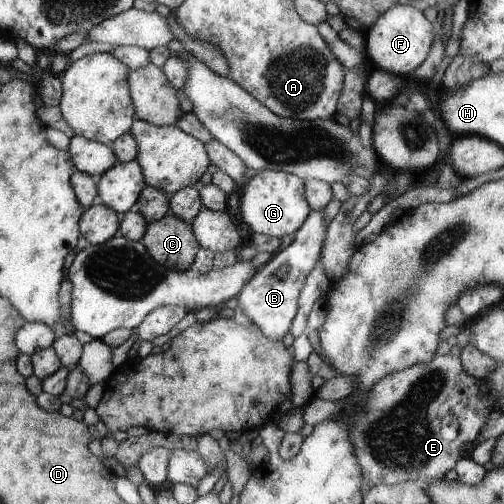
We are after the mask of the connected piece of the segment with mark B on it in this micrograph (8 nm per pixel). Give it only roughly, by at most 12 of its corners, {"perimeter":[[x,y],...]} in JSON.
{"perimeter":[[323,210],[237,295],[260,331],[283,340],[321,260]]}

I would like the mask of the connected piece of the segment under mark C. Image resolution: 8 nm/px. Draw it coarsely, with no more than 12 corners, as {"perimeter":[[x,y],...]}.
{"perimeter":[[172,214],[142,242],[169,270],[188,271],[201,250],[193,226]]}

